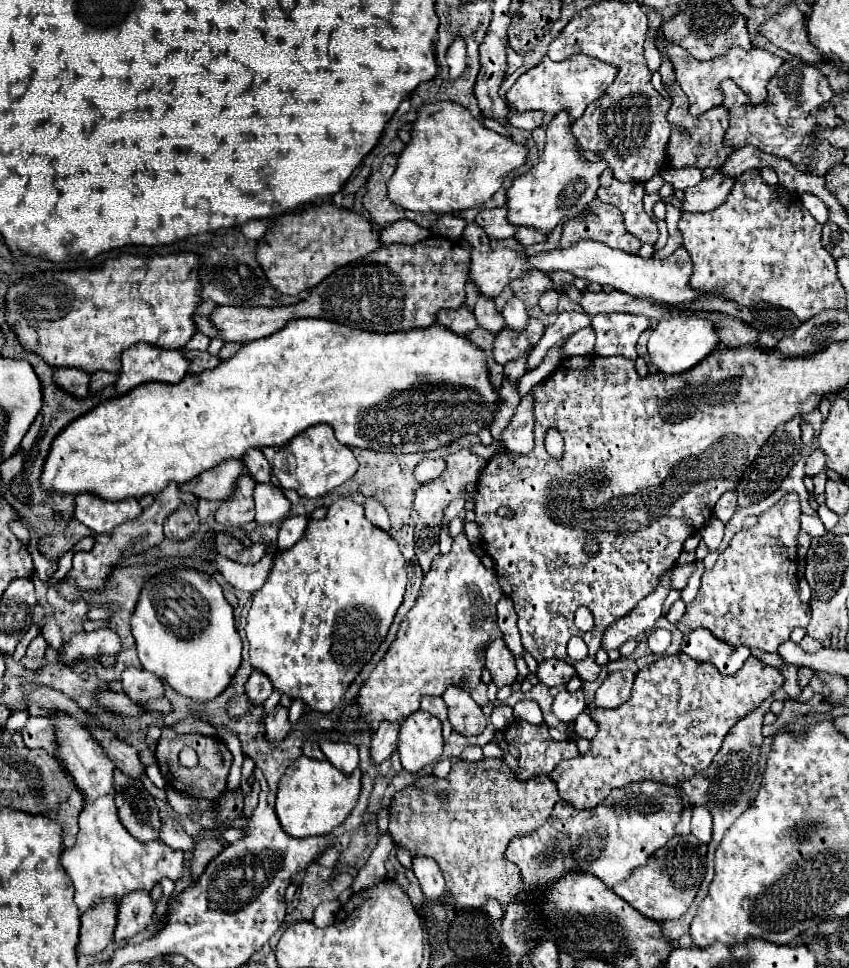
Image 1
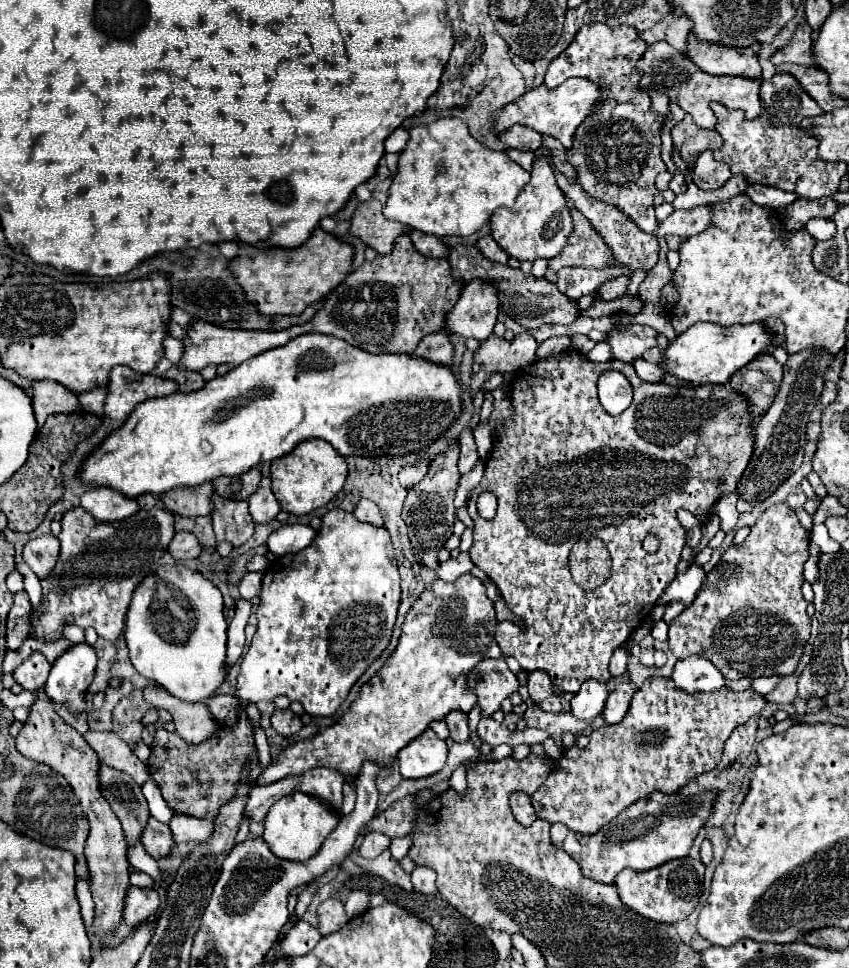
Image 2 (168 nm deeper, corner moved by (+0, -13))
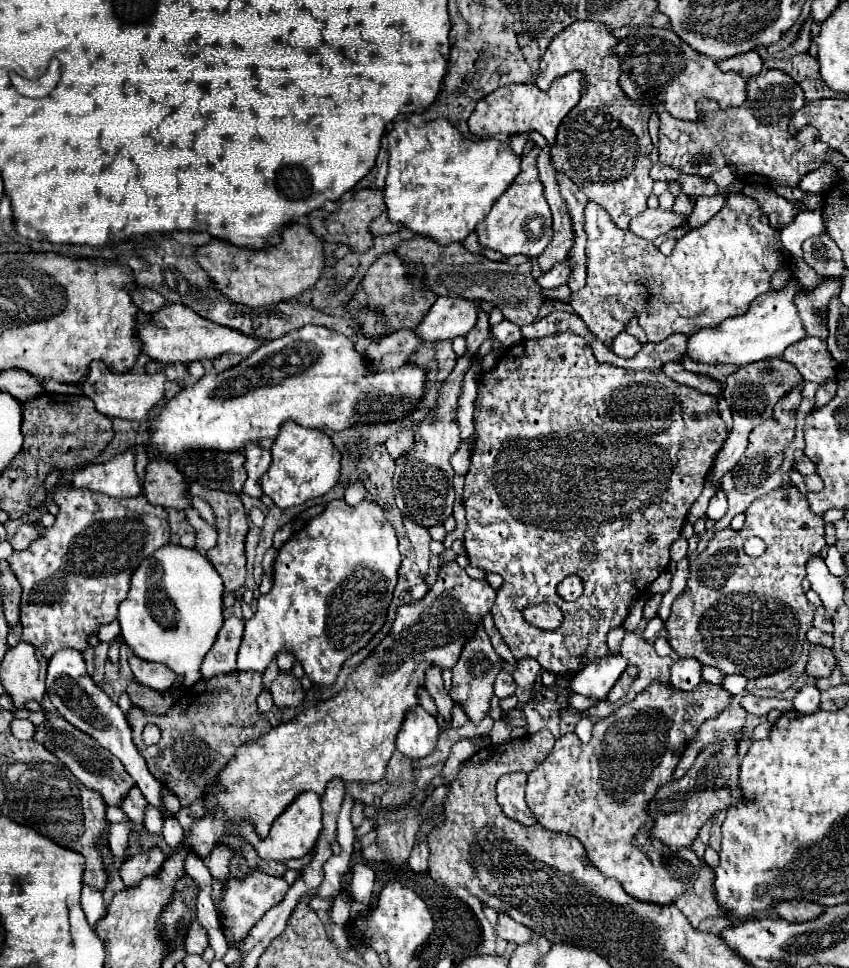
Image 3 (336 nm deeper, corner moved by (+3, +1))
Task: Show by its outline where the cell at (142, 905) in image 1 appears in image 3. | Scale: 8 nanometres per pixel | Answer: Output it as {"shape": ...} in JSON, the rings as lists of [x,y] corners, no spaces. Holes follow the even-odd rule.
{"shape":[[[152,846],[148,850],[142,850],[140,854],[130,856],[122,868],[120,868],[120,876],[124,880],[126,886],[136,886],[140,882],[140,878],[146,878],[150,874],[156,874],[162,866],[162,862],[166,860],[162,848]]]}

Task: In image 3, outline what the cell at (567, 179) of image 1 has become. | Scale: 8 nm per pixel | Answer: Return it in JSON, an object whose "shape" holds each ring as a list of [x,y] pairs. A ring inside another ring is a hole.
{"shape":[[[534,146],[526,156],[522,156],[520,174],[510,184],[510,188],[496,200],[486,220],[480,226],[476,226],[478,242],[482,248],[496,250],[504,256],[524,254],[528,258],[536,258],[544,252],[544,248],[552,240],[552,214],[544,198],[544,188],[540,184],[538,168],[536,168],[538,152],[540,150]]]}

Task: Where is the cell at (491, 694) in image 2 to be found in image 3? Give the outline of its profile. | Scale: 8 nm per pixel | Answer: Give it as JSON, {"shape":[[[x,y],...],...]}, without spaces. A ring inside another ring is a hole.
{"shape":[[[478,622],[478,632],[474,634],[474,638],[470,638],[464,644],[464,652],[460,654],[460,660],[456,662],[456,666],[452,668],[454,680],[452,680],[452,690],[450,690],[452,700],[462,706],[464,714],[474,724],[480,722],[488,714],[488,710],[490,710],[490,698],[494,694],[494,680],[496,680],[500,670],[502,670],[500,656],[494,652],[488,634],[482,628],[482,622]]]}

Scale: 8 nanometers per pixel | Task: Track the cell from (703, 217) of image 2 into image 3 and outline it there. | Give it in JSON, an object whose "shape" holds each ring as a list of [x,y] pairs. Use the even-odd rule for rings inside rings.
{"shape":[[[654,208],[654,210],[644,210],[640,212],[636,218],[632,218],[632,224],[628,226],[628,230],[632,230],[632,234],[646,238],[646,240],[656,240],[658,236],[670,232],[672,228],[680,226],[682,222],[686,222],[684,218],[676,216],[670,210],[662,210],[662,208]]]}

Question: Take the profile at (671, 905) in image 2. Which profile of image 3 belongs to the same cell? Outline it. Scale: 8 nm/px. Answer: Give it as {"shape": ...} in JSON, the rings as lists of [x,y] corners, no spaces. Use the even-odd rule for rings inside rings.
{"shape":[[[654,682],[632,702],[624,704],[608,718],[598,720],[594,724],[590,744],[582,744],[574,732],[560,736],[554,744],[554,750],[528,776],[526,802],[538,824],[550,832],[578,838],[584,844],[592,866],[600,874],[618,880],[620,886],[636,900],[672,904],[676,896],[694,886],[694,880],[700,874],[700,860],[690,848],[668,850],[668,846],[656,838],[652,840],[650,830],[654,828],[654,820],[648,816],[648,804],[656,796],[656,790],[672,780],[672,772],[680,760],[680,754],[684,752],[684,744],[694,738],[704,720],[718,716],[728,706],[730,698],[732,696],[718,684],[702,682],[692,692],[680,692],[672,686]]]}

